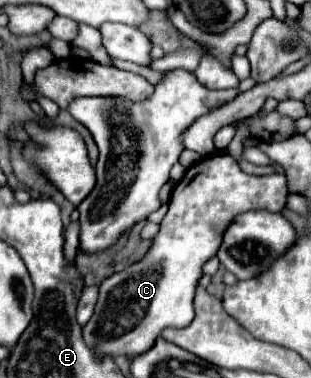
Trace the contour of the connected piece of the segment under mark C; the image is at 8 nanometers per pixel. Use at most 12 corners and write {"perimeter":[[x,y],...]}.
{"perimeter":[[230,155],[176,183],[148,253],[100,285],[82,329],[102,355],[190,325],[202,265],[250,209],[286,205],[282,173]]}

